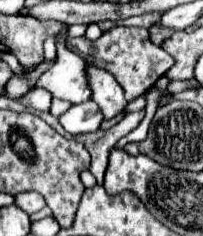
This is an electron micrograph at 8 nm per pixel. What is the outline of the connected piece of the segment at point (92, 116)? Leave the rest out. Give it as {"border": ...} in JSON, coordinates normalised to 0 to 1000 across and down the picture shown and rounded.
{"border":[[[429,424],[409,441],[350,449],[320,483],[291,492],[291,517],[340,568],[419,568],[488,551],[507,492],[488,475],[488,449],[458,424]]]}

